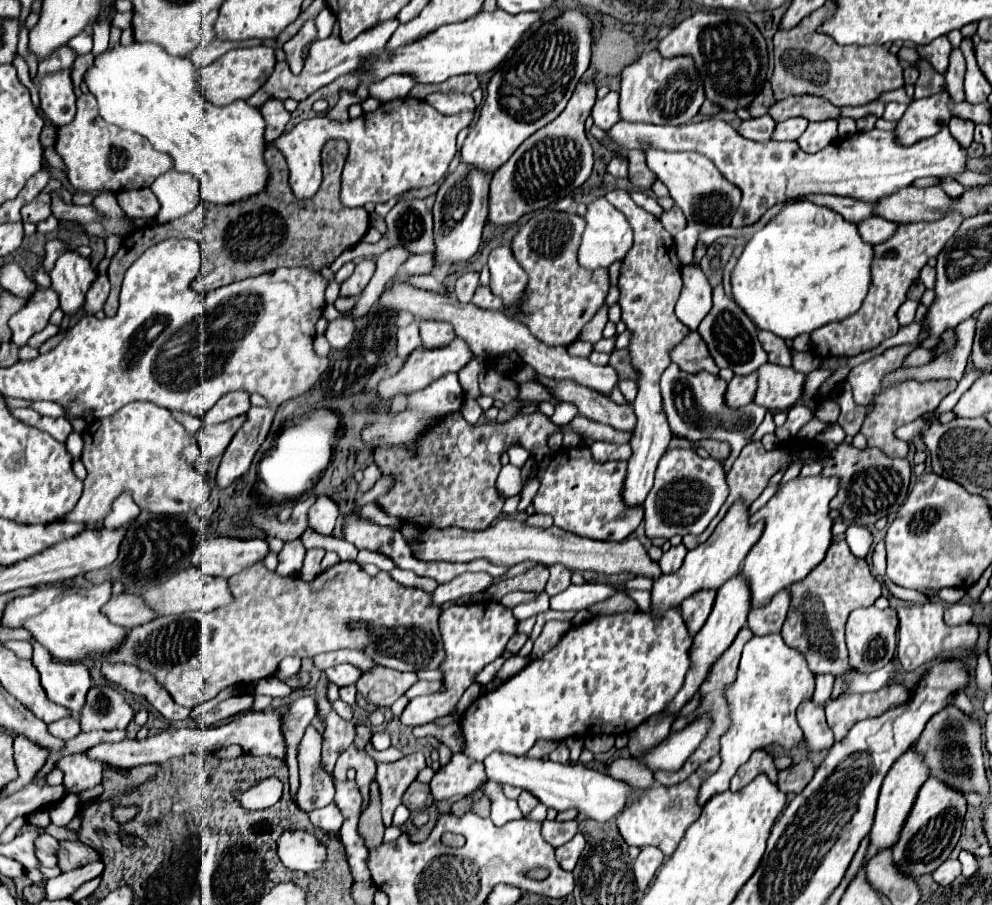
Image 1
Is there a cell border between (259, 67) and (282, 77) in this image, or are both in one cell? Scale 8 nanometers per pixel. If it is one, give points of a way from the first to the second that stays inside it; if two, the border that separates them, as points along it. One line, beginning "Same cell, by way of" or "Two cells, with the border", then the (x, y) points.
Two cells, with the border (247, 100), (257, 90), (260, 90), (261, 86), (272, 76), (277, 63)

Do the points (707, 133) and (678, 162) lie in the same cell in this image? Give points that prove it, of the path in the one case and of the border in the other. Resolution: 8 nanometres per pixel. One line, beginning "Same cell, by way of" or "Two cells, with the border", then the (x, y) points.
Two cells, with the border (643, 147), (651, 146), (671, 152), (701, 153), (712, 161), (718, 168), (718, 171), (730, 183), (734, 184)

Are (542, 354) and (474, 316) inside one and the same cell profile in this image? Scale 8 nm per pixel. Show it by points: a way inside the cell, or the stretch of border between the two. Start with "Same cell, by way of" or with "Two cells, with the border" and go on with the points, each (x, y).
Same cell, by way of (541, 355)

